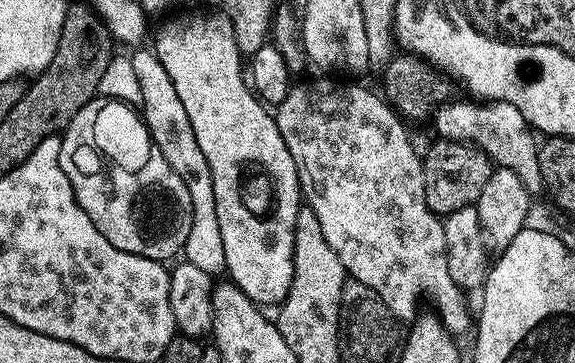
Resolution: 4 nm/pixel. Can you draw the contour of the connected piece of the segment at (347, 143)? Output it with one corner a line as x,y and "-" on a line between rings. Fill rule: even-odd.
358,82
346,83
350,84
295,83
276,106
280,138
284,138
288,154
292,154
292,162
298,167
298,184
302,187
305,207
316,214
328,246
336,250
347,273
376,290
384,306
399,321
413,321
420,312
418,299
427,296
434,303
433,311
446,332
469,333
472,312
466,309
463,290
449,277
443,221
439,213
426,205
422,156
406,133
407,125
377,91
369,92

